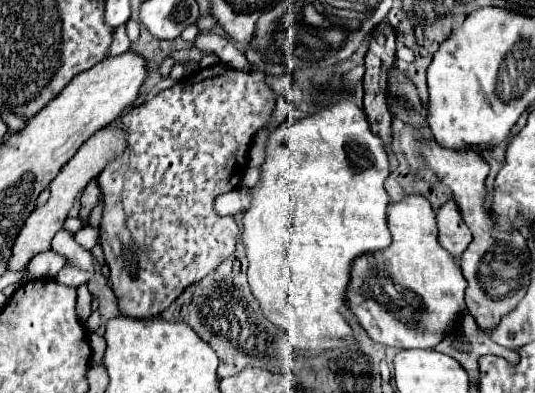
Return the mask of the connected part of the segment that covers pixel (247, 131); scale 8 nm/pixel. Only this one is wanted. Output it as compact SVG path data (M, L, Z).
M216 63L212 67L198 69L174 87L160 91L154 99L138 105L136 113L122 113L122 125L130 131L126 153L120 161L110 163L96 179L104 201L100 233L106 233L106 227L126 227L130 237L150 253L150 261L154 261L156 269L156 279L146 287L140 287L134 279L128 279L118 265L110 267L110 283L118 297L122 315L136 319L160 315L186 287L216 271L216 267L234 253L238 225L234 217L216 215L212 205L216 195L240 187L244 171L248 169L252 137L272 119L278 97L264 79L266 73L262 71L240 71L226 67L224 63Z

